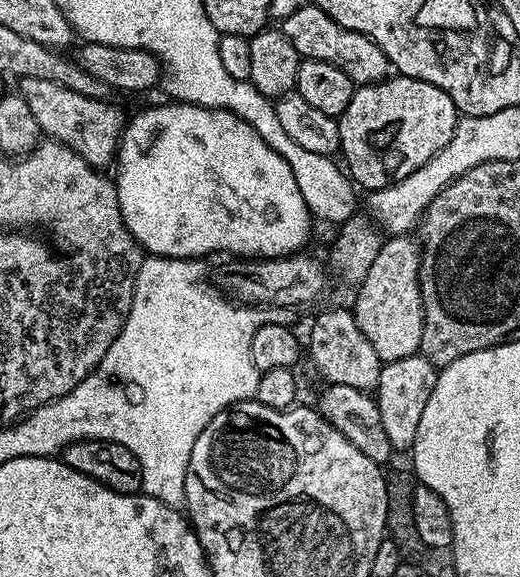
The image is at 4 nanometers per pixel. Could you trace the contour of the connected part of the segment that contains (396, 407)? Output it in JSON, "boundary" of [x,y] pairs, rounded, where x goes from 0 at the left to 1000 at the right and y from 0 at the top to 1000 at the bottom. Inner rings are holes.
{"boundary":[[[812,615],[748,626],[737,633],[725,669],[725,693],[733,733],[748,754],[754,780],[787,782],[798,773],[802,733],[810,733],[810,718],[817,712],[817,698],[825,698],[825,685],[833,685],[838,652],[840,636]]]}

